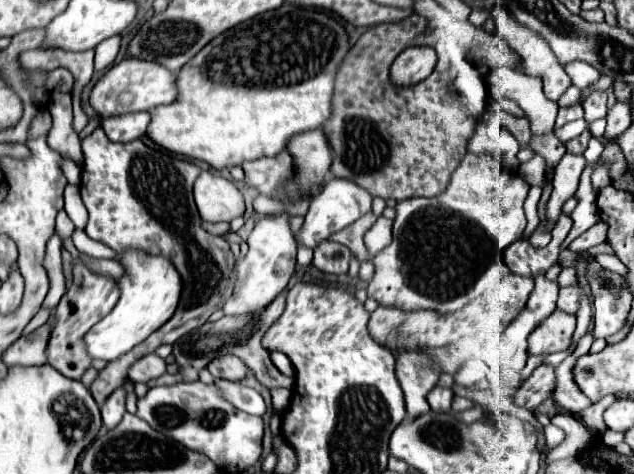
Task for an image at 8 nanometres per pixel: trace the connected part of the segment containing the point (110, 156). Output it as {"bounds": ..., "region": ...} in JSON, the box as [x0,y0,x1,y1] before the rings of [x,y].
{"bounds":[81,128,235,404],"region":[[[101,128],[93,130],[87,138],[83,138],[81,150],[83,150],[81,198],[83,198],[83,204],[85,204],[87,212],[89,212],[89,222],[85,226],[87,236],[101,242],[101,244],[105,244],[105,246],[109,246],[117,254],[123,254],[125,250],[143,250],[147,254],[163,256],[163,258],[171,260],[171,264],[175,264],[175,268],[177,268],[177,272],[181,274],[181,280],[183,280],[181,300],[179,300],[179,306],[177,306],[175,314],[171,316],[171,320],[167,320],[159,330],[155,330],[147,340],[143,340],[131,352],[127,352],[127,354],[119,356],[117,360],[109,362],[99,372],[99,376],[93,380],[93,384],[89,386],[89,392],[93,394],[95,402],[103,404],[107,400],[107,396],[127,380],[127,368],[135,360],[139,360],[145,354],[155,352],[155,348],[159,348],[161,344],[173,344],[175,340],[179,340],[187,332],[203,326],[207,322],[207,318],[217,308],[221,308],[223,300],[233,290],[235,260],[233,260],[233,254],[229,250],[227,240],[205,232],[203,226],[201,226],[201,216],[199,216],[197,206],[193,202],[193,182],[201,172],[197,164],[193,164],[189,160],[183,160],[183,158],[177,158],[167,150],[151,148],[143,140],[133,140],[133,142],[127,142],[127,144],[111,142]]]}

